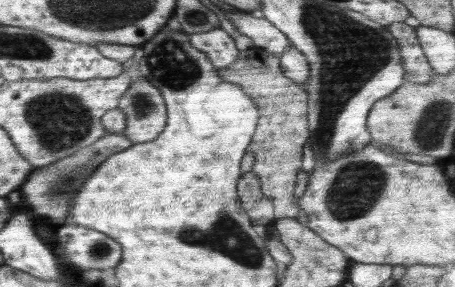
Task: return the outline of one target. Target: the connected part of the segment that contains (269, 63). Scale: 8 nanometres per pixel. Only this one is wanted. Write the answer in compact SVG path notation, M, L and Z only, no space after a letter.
M256 46L245 51L240 51L240 57L231 66L216 69L216 72L219 73L219 76L225 82L241 85L245 94L248 94L258 106L260 117L247 153L253 154L256 158L256 162L252 166L252 171L260 180L262 193L273 203L274 218L298 218L300 208L293 203L293 189L295 188L295 182L297 182L297 172L302 167L302 150L310 135L307 93L300 84L286 77L280 65L280 57L269 54L266 50L257 48Z

